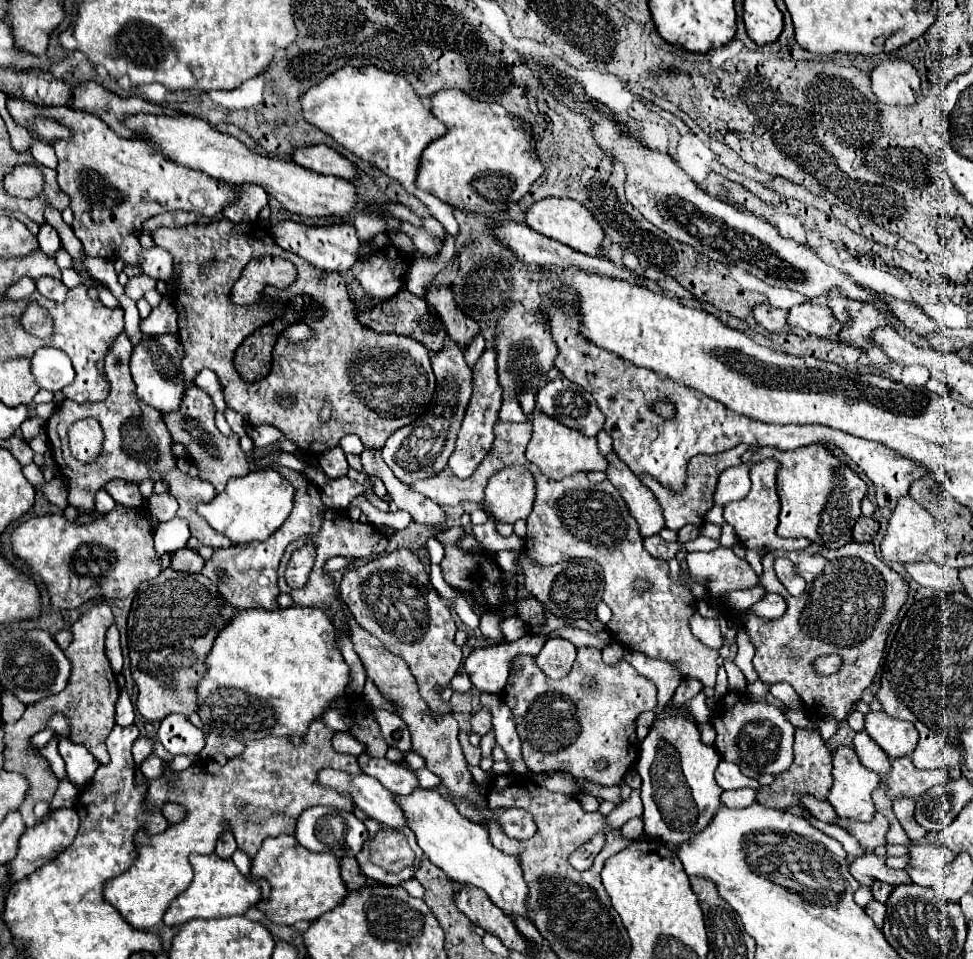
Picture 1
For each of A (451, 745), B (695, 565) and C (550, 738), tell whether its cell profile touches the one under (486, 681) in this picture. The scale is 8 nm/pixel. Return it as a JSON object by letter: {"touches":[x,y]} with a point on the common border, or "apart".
{"A":"apart","B":"apart","C":{"touches":[508,677]}}

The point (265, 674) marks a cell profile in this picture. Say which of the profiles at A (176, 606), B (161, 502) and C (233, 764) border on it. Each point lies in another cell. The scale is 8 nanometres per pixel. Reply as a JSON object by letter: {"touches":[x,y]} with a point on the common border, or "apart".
{"A":{"touches":[206,659]},"B":"apart","C":{"touches":[286,737]}}

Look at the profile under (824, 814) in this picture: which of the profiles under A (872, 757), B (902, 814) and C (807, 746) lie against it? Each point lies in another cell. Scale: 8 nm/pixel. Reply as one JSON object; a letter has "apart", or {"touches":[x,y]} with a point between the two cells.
{"A":"apart","B":"apart","C":{"touches":[809,795]}}

